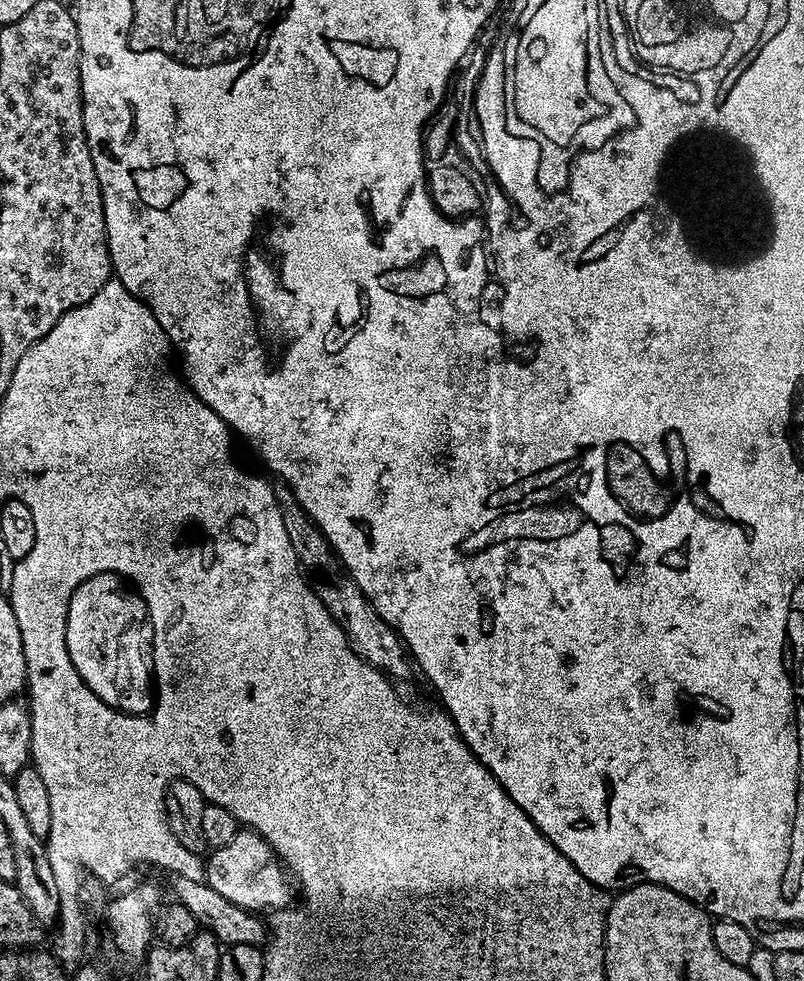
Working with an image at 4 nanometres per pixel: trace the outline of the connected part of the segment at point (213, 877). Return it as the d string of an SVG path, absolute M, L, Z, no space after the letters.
M242 830L234 834L226 846L211 849L207 856L208 865L202 873L203 879L218 894L222 894L226 902L234 902L234 906L257 914L268 914L293 903L294 888L284 865L276 857L276 851L257 832Z

